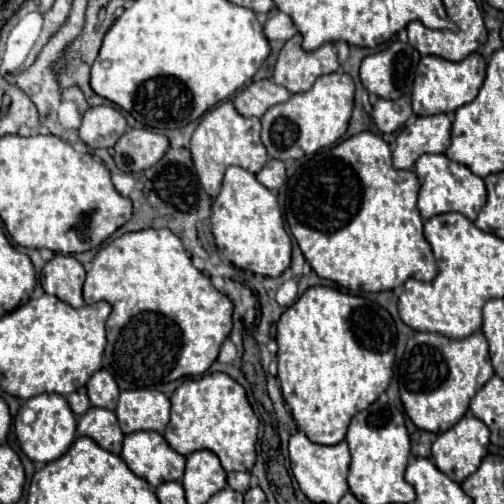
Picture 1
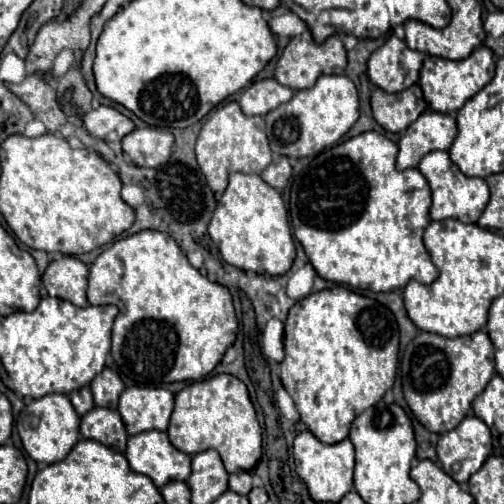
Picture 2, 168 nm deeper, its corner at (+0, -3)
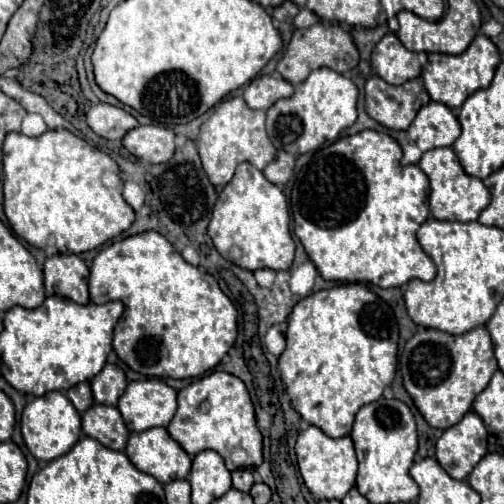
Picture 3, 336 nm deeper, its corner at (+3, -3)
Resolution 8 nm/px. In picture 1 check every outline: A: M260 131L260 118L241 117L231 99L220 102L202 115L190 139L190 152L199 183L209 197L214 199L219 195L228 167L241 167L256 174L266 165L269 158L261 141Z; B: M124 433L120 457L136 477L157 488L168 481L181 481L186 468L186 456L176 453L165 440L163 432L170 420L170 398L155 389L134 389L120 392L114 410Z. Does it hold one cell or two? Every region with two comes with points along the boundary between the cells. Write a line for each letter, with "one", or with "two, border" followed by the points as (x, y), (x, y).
A: one
B: two, border (162, 434), (155, 430), (138, 430), (124, 435)

